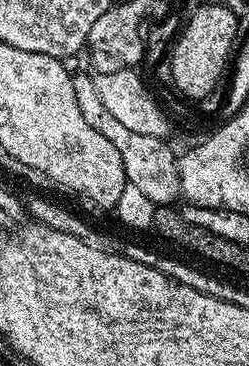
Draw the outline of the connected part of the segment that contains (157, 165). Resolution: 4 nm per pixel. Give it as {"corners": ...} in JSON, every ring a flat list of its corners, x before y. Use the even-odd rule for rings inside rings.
{"corners":[[74,73,73,90,76,93,77,106,81,110,81,116,101,136,112,141,113,146,121,155,121,162,125,167,128,185,140,189,149,200,155,205,172,205,175,198,180,197,180,178,178,169,178,159,175,152,172,152,169,142,164,139,153,137,151,135,138,134,126,129,114,115,106,109,102,103,97,90,95,90,93,77,90,73]]}

